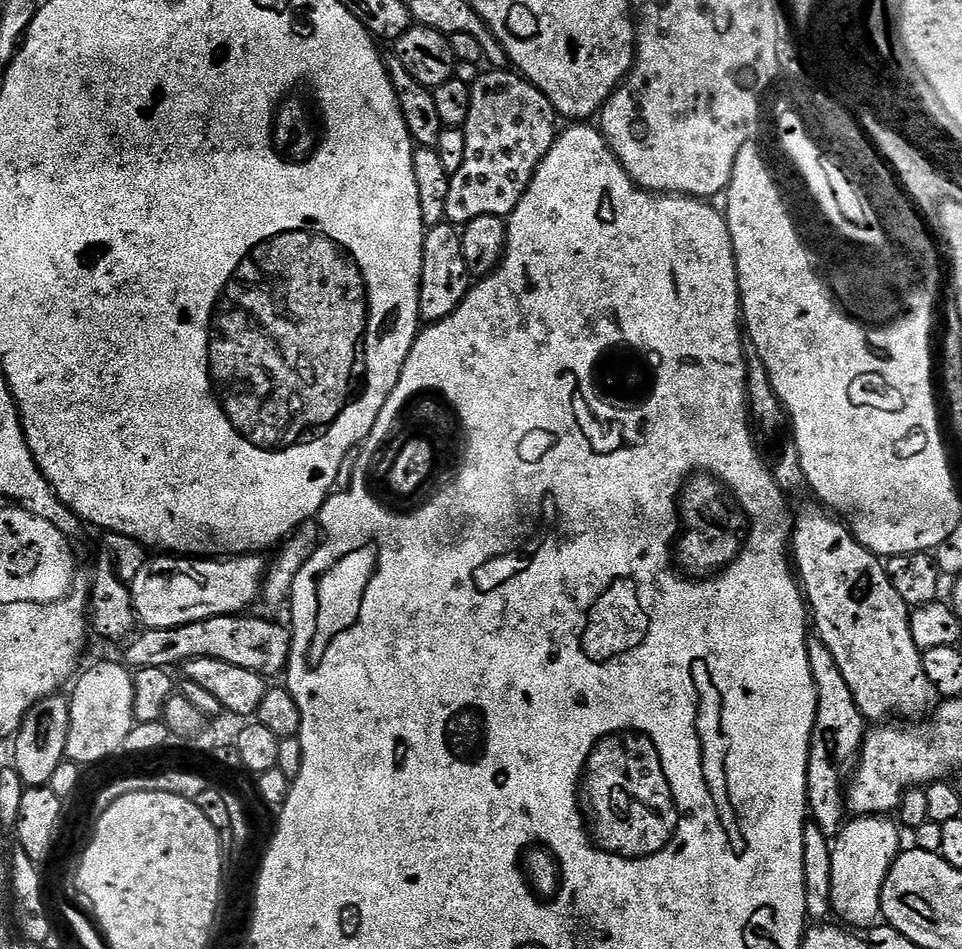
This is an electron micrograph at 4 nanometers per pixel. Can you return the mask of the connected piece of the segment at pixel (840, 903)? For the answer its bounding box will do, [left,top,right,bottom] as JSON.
[831,815,902,930]

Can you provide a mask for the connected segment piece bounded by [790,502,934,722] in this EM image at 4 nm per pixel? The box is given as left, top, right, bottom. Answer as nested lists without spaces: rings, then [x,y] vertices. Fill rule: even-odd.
[[[811,503],[802,505],[796,516],[794,512],[790,552],[814,621],[815,635],[830,650],[830,654],[834,654],[834,662],[838,662],[838,670],[842,670],[842,678],[846,678],[846,686],[850,686],[850,694],[854,694],[854,702],[858,702],[858,710],[865,721],[920,718],[928,707],[933,707],[934,689],[926,678],[924,657],[910,630],[910,605],[904,601],[902,594],[898,594],[898,590],[894,590],[881,557],[872,553],[847,523],[829,514],[819,503]]]

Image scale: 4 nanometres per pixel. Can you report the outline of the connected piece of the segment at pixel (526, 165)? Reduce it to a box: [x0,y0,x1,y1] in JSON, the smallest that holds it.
[445,70,558,226]

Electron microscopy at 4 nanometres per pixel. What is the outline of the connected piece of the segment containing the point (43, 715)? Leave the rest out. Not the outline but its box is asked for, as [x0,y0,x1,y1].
[11,694,70,788]

